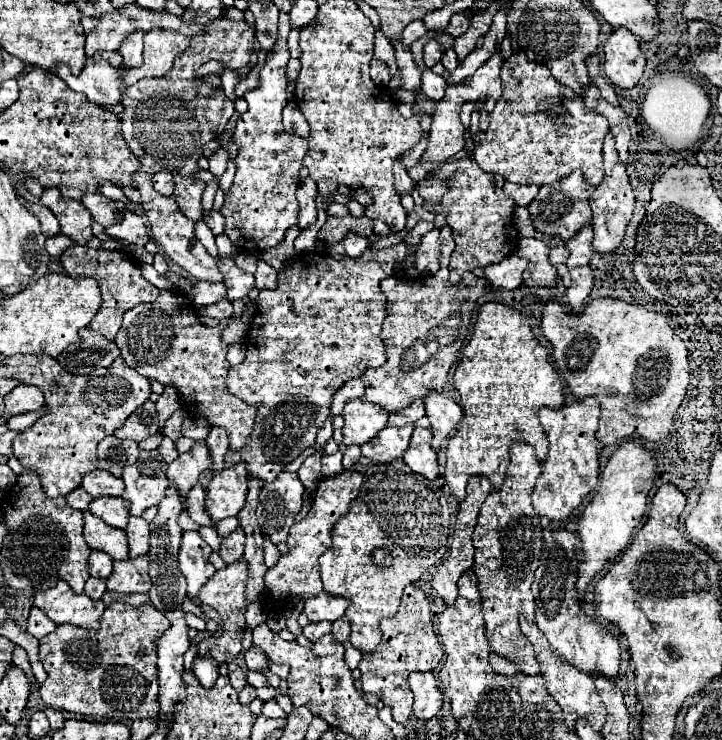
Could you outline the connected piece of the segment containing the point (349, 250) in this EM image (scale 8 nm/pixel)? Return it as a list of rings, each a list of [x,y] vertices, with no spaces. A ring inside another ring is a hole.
[[[351,232],[344,238],[342,244],[348,256],[357,258],[368,248],[369,242],[367,237]]]

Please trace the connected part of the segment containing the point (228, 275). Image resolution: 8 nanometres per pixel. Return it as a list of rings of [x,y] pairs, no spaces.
[[[231,258],[219,260],[219,270],[223,274],[223,282],[227,286],[229,300],[243,300],[255,286],[255,276],[237,268]]]

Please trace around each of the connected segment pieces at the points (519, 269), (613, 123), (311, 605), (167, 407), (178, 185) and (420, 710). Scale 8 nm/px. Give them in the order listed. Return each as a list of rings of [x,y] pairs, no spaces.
[[[509,254],[507,258],[503,258],[503,262],[485,266],[483,272],[493,288],[515,290],[517,286],[521,286],[521,274],[523,274],[525,266],[527,266],[527,260],[519,258],[517,254]]]
[[[585,99],[584,101],[586,107],[606,116],[610,131],[615,136],[615,146],[617,152],[619,152],[619,158],[625,162],[627,156],[629,156],[629,146],[631,146],[631,128],[627,124],[627,116],[625,116],[625,112],[621,107],[615,107],[604,99],[600,100]]]
[[[321,592],[319,596],[305,600],[305,614],[311,622],[321,622],[321,620],[335,622],[337,618],[341,618],[345,614],[347,606],[349,606],[349,602],[345,598]]]
[[[167,386],[165,394],[159,396],[159,400],[155,404],[157,404],[157,414],[159,414],[159,430],[163,430],[167,418],[171,418],[171,414],[177,408],[181,408],[181,398],[173,386]]]
[[[175,176],[175,198],[179,202],[179,208],[183,210],[183,214],[187,214],[187,218],[191,220],[201,220],[201,194],[205,190],[205,182],[203,180],[187,180],[181,176]]]
[[[411,672],[409,686],[411,686],[411,692],[415,694],[413,716],[419,720],[433,718],[443,706],[443,696],[441,696],[441,690],[437,688],[433,674],[431,672]]]

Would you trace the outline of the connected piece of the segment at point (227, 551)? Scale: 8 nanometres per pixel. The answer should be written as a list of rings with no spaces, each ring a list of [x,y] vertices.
[[[241,526],[221,542],[219,556],[223,558],[225,564],[233,564],[239,562],[239,558],[243,558],[243,542],[245,542],[245,534]]]

